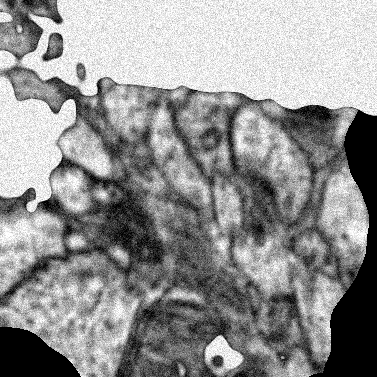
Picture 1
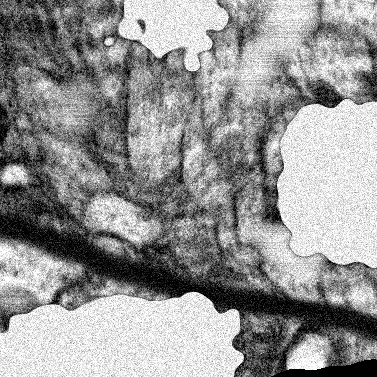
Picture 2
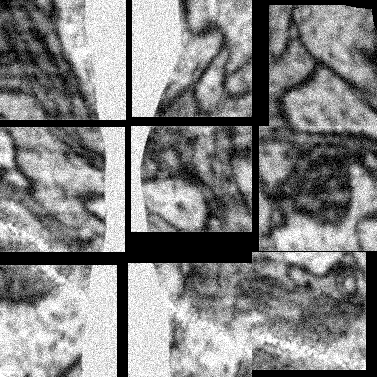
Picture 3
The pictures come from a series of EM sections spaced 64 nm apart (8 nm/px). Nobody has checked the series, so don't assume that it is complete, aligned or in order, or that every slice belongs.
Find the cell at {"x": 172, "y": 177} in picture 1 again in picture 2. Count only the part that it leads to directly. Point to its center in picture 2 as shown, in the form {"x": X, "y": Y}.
{"x": 209, "y": 175}

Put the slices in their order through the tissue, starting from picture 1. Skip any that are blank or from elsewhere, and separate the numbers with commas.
1, 2, 3

